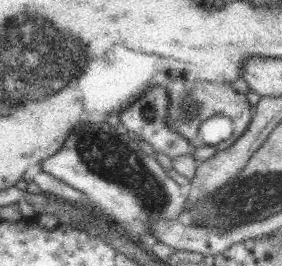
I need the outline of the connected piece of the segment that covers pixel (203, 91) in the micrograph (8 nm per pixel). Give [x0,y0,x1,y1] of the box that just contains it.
[164,80,252,148]

